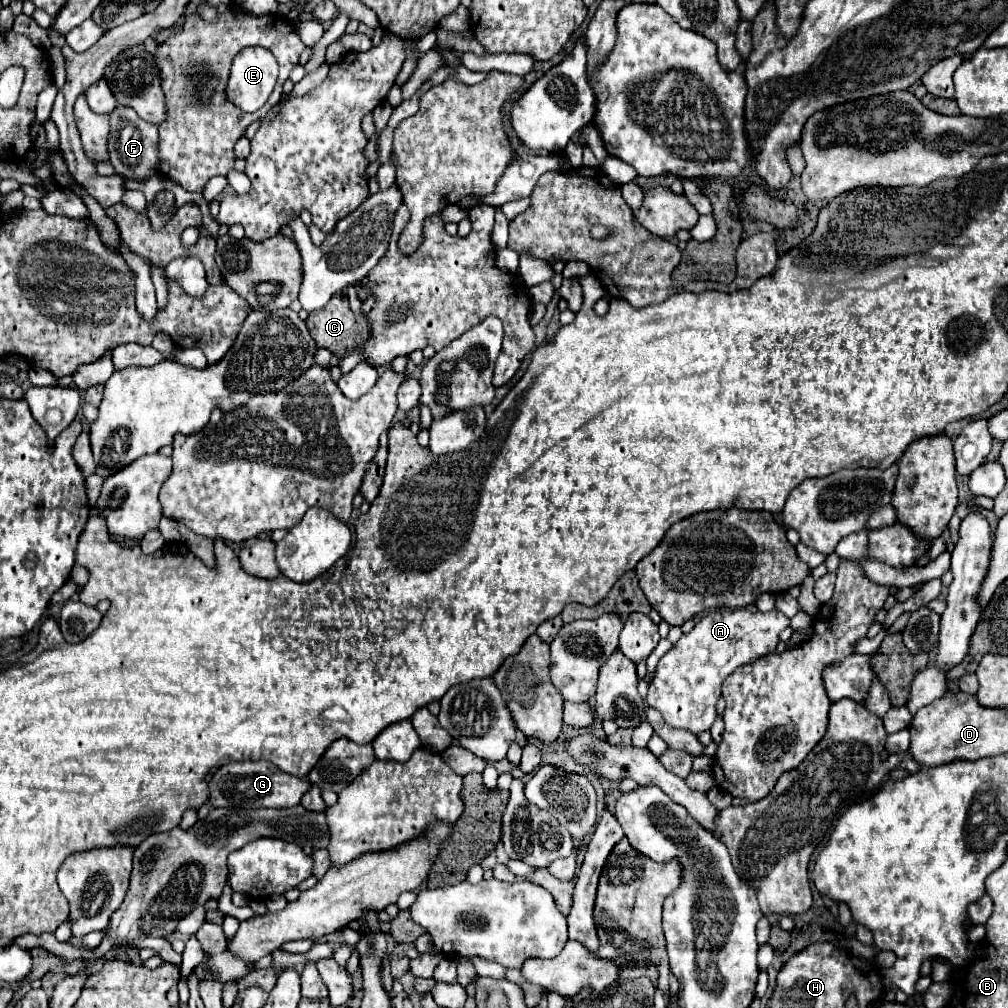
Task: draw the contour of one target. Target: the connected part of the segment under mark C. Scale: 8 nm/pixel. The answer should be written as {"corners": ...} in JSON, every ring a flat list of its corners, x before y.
{"corners":[[333,295,321,311,309,313,305,323,317,345,329,349,339,361,369,339,365,317,361,317,359,329,359,319,351,313,345,295]]}

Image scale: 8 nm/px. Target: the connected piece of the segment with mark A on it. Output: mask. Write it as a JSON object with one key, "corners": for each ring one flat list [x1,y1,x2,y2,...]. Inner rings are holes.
{"corners":[[747,609,709,611,661,657,653,679,649,681,647,705,657,709,663,715,663,721,673,729,687,729,693,735,711,729,711,723,717,717,715,703,721,697,725,677,737,667,773,653,785,627,789,627,789,619,777,609,769,613,751,613]]}

